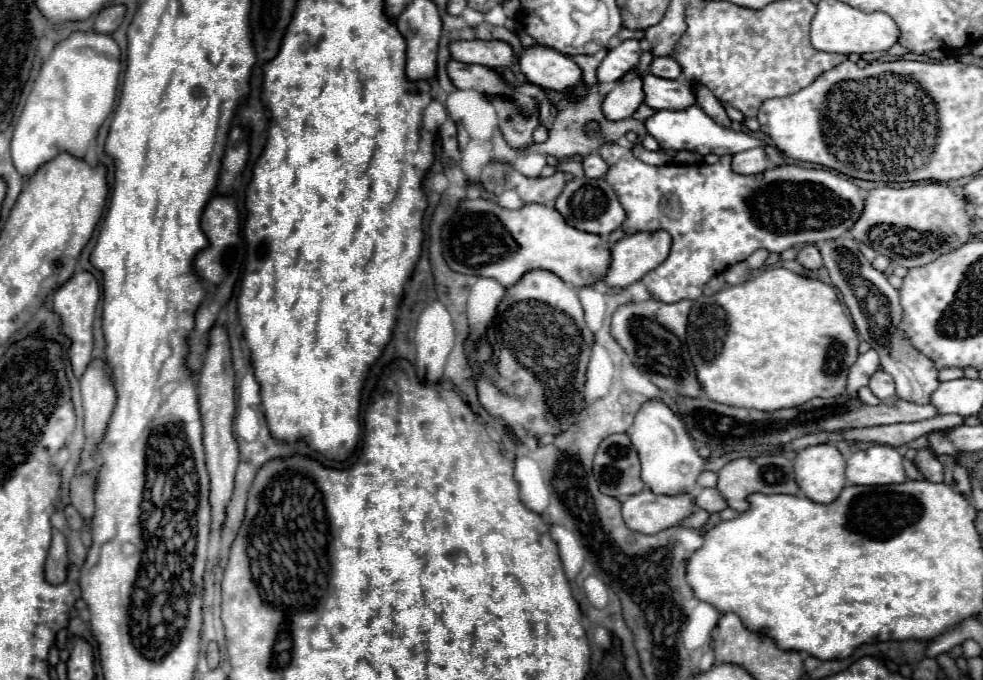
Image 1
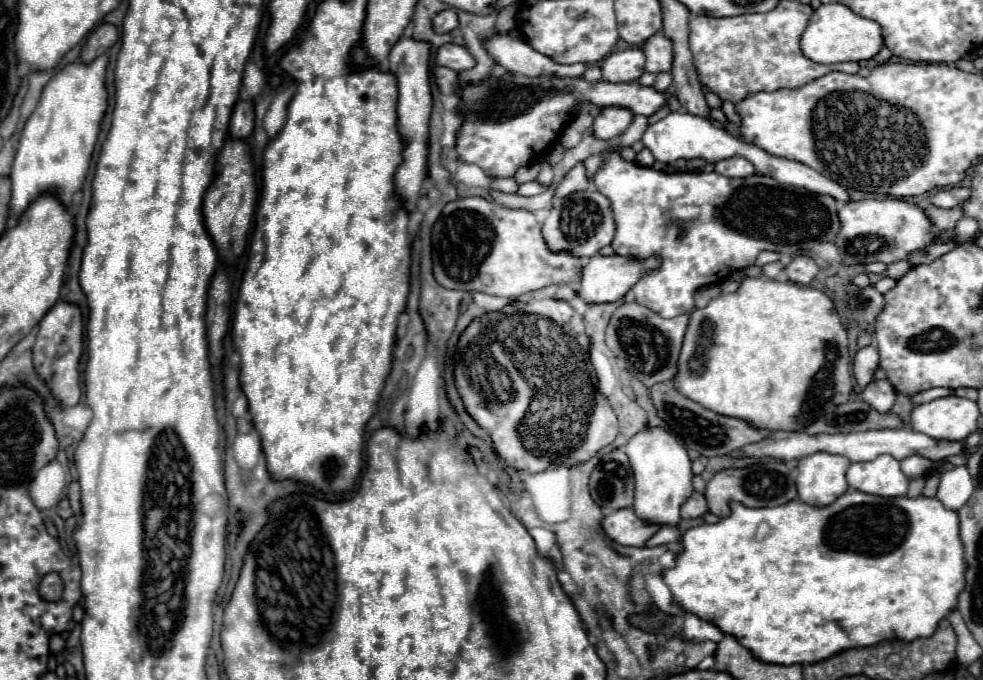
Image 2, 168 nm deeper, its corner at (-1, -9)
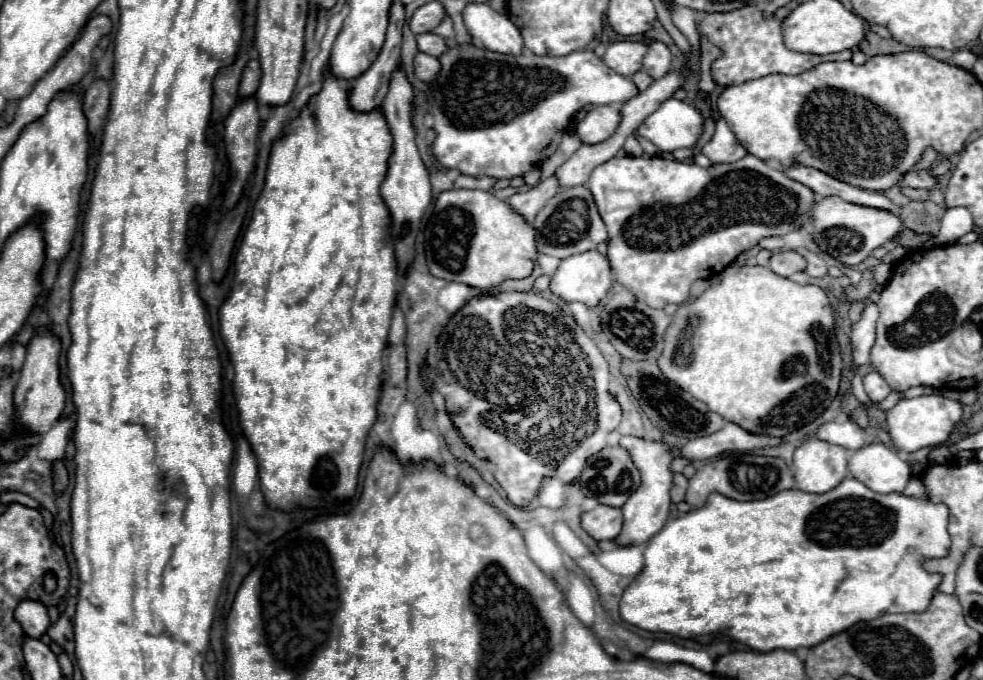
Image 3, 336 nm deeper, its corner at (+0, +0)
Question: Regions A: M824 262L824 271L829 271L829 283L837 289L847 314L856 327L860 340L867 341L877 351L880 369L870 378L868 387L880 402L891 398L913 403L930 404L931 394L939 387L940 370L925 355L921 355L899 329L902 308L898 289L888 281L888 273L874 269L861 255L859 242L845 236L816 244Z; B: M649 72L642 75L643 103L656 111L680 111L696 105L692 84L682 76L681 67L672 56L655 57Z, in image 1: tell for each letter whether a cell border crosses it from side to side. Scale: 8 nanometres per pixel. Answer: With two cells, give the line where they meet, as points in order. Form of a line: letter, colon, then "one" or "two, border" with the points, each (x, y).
A: two, border (880, 368), (893, 379), (895, 396)
B: two, border (649, 72), (662, 78), (673, 79), (682, 77)

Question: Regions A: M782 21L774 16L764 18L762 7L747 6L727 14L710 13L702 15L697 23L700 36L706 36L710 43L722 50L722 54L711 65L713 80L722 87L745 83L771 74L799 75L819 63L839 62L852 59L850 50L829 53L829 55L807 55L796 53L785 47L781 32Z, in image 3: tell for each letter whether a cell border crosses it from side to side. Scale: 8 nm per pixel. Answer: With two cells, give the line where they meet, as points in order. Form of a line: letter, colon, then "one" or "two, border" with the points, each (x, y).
A: one

